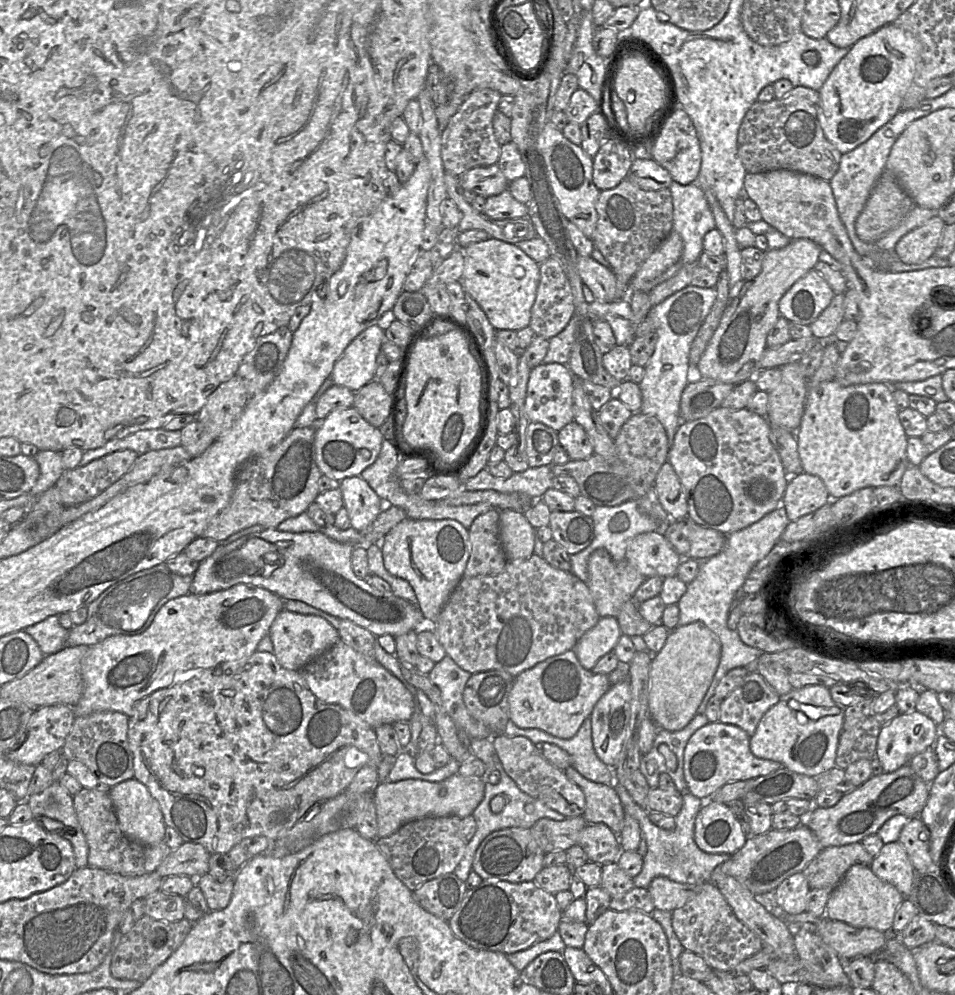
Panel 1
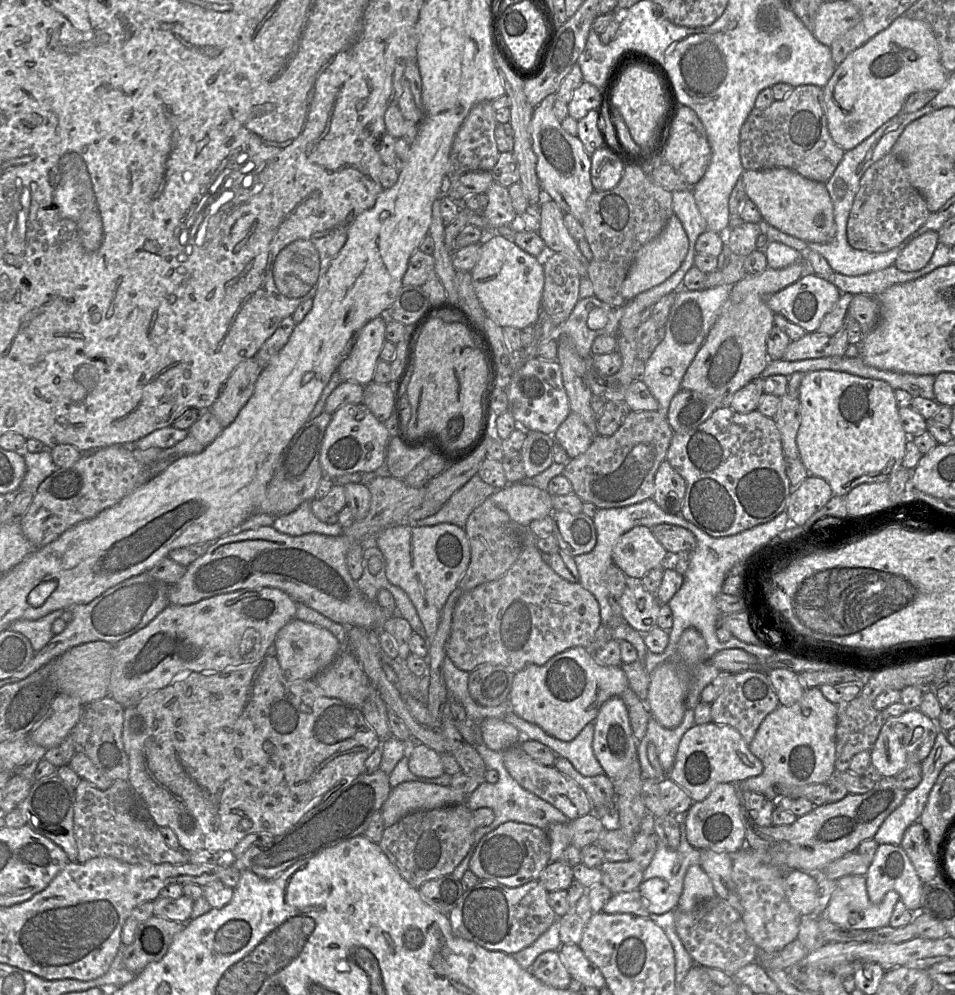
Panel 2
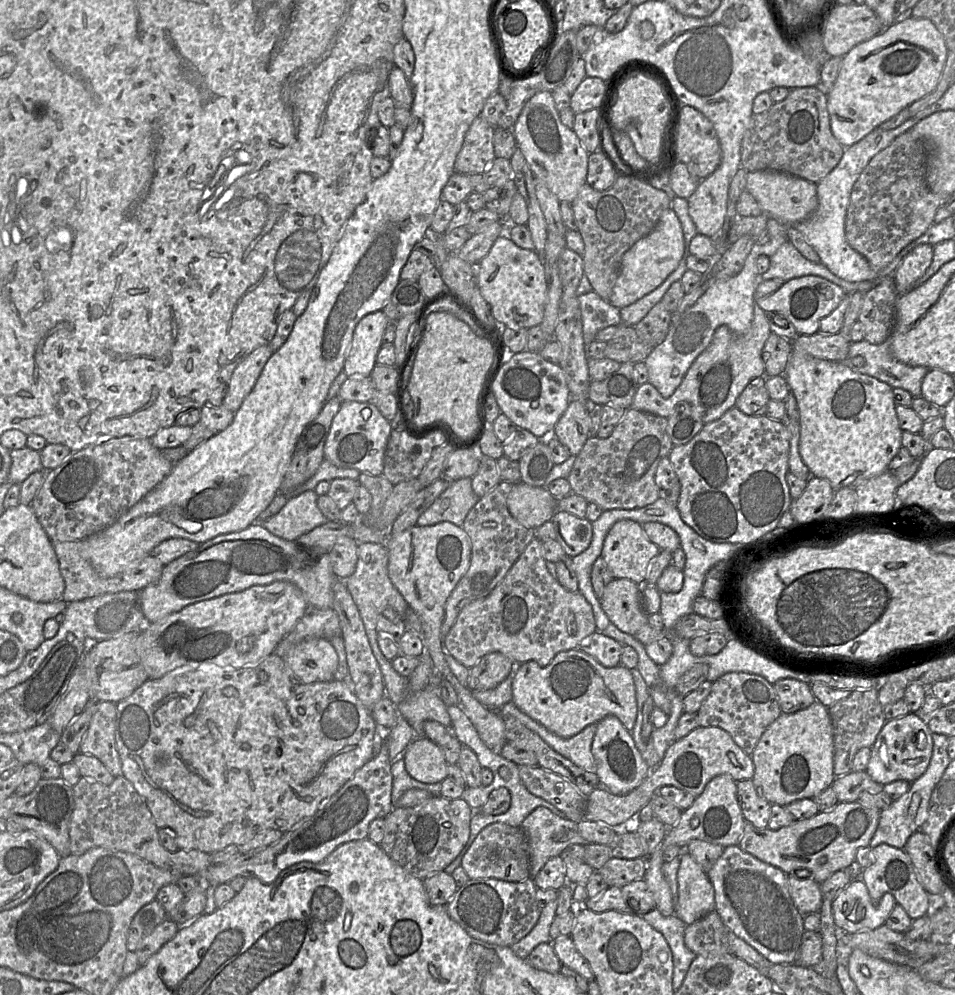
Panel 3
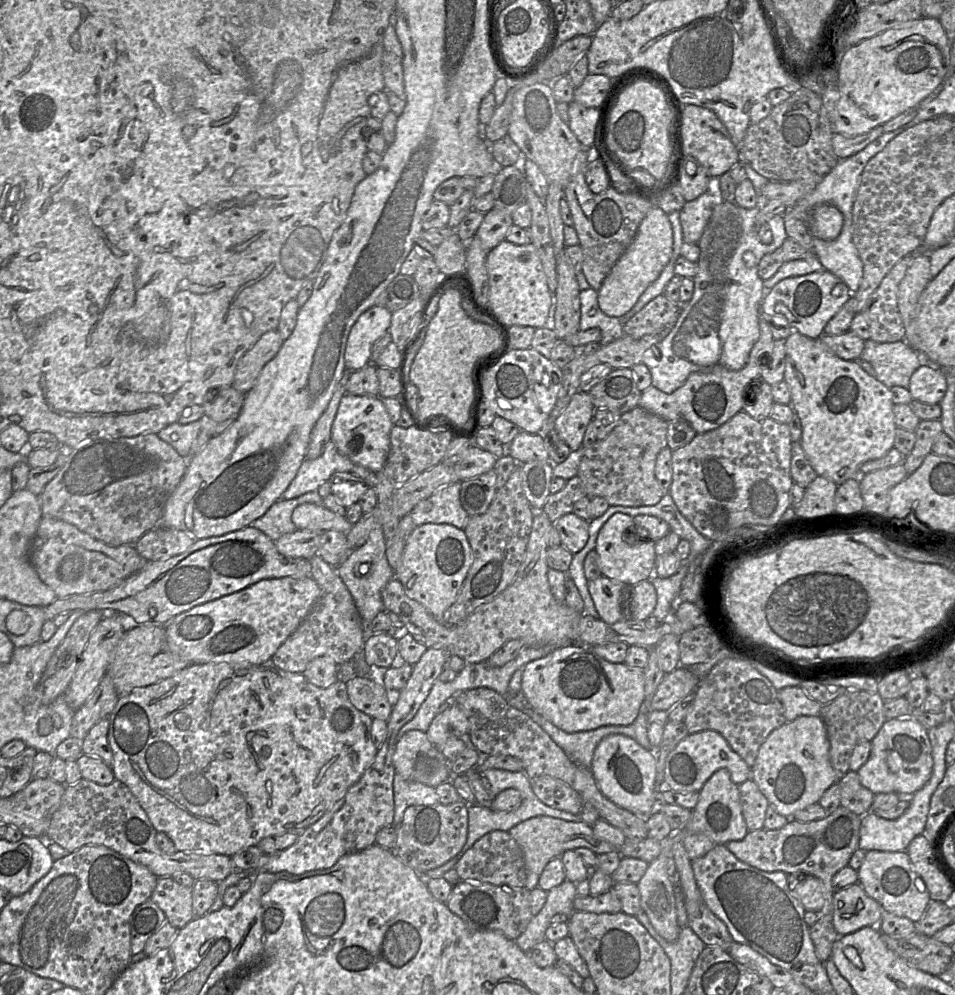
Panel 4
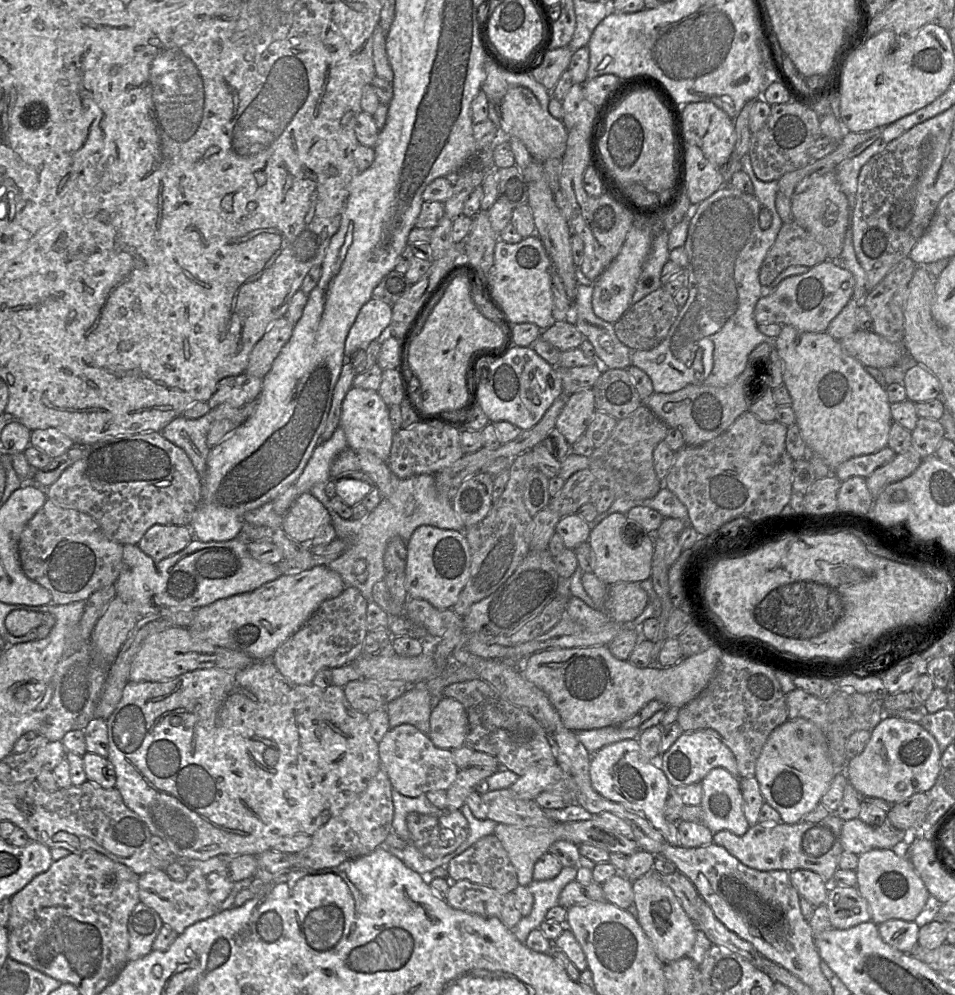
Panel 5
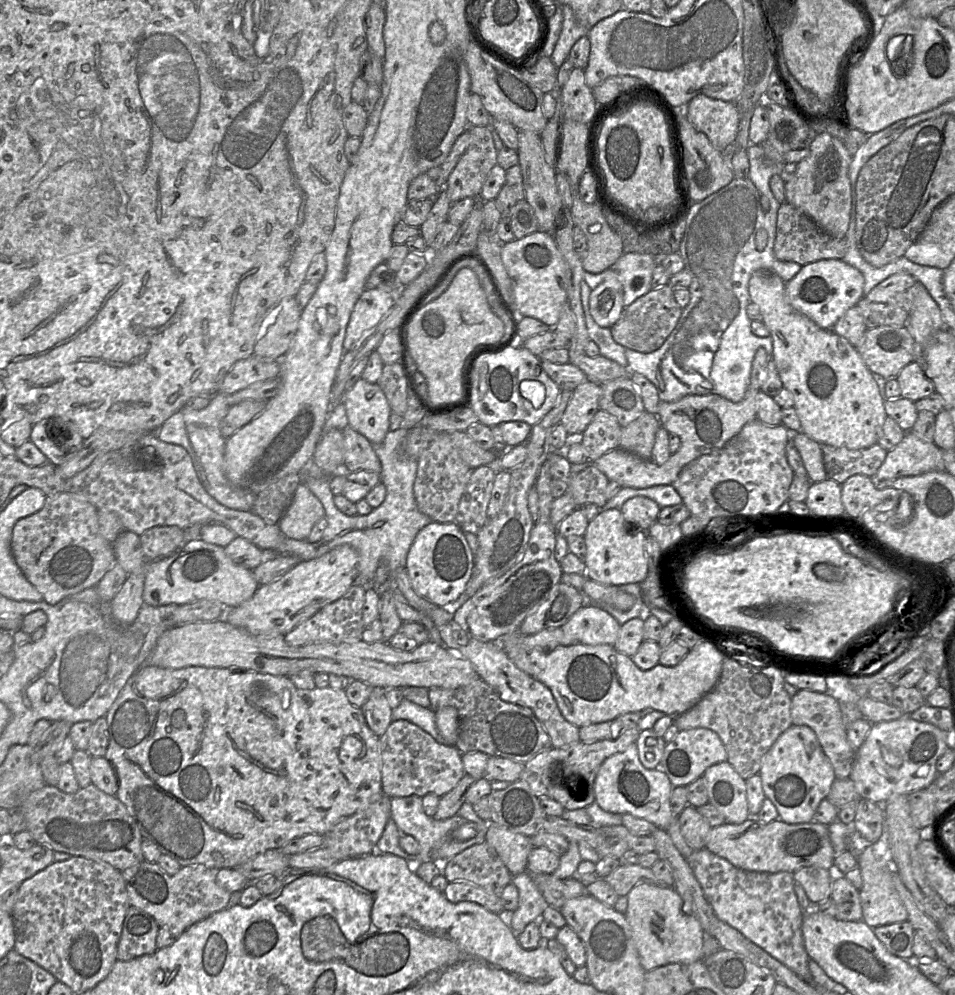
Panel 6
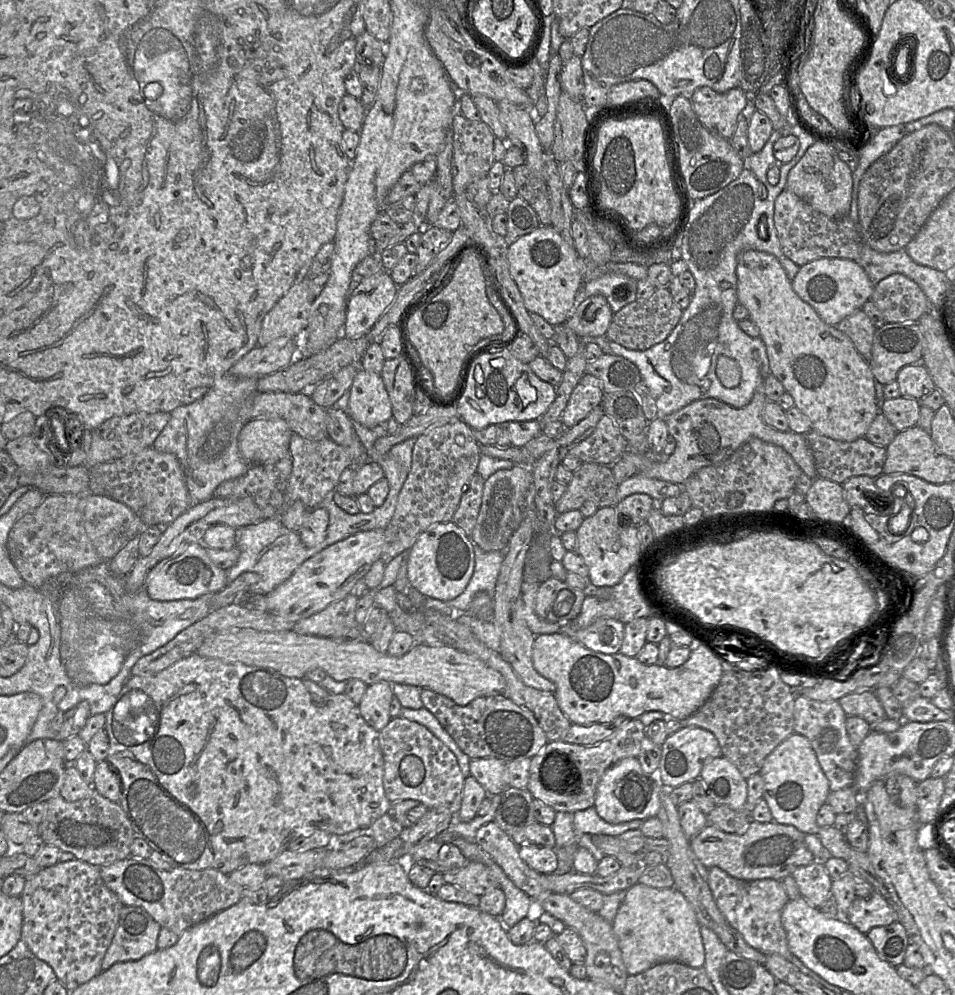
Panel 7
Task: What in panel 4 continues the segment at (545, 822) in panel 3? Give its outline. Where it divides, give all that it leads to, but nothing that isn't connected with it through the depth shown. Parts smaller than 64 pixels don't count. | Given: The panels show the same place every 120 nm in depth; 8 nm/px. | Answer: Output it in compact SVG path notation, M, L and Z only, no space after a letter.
M550 816L529 818L515 825L508 832L522 850L526 869L525 887L529 891L538 887L539 877L547 863L554 857L561 857L567 850L574 851L578 847L585 847L599 855L618 851L619 848L598 838L594 834L592 825L584 821L566 821Z

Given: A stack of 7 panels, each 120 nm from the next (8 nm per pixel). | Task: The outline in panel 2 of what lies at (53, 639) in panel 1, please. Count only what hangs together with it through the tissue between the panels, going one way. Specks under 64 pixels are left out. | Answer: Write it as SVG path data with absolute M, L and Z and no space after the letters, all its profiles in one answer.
M58 609L37 620L16 620L8 629L23 634L30 641L34 652L41 650L54 636L53 622L70 609Z

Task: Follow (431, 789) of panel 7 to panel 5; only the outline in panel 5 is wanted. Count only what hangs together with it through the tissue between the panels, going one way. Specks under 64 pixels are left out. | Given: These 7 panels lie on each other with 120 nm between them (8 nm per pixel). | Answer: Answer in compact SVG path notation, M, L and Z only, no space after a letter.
M411 724L389 729L378 746L381 768L388 775L392 788L404 796L416 798L431 791L446 791L458 775L453 751L436 747L427 735Z

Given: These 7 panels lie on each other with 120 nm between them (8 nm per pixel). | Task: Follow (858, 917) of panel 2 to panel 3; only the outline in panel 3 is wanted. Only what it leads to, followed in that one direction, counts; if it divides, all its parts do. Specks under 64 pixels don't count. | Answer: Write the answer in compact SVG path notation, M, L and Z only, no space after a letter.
M853 879L832 901L834 923L842 933L873 930L885 924L895 905L896 900L890 893L885 893L878 903L874 902L865 882L862 879Z

